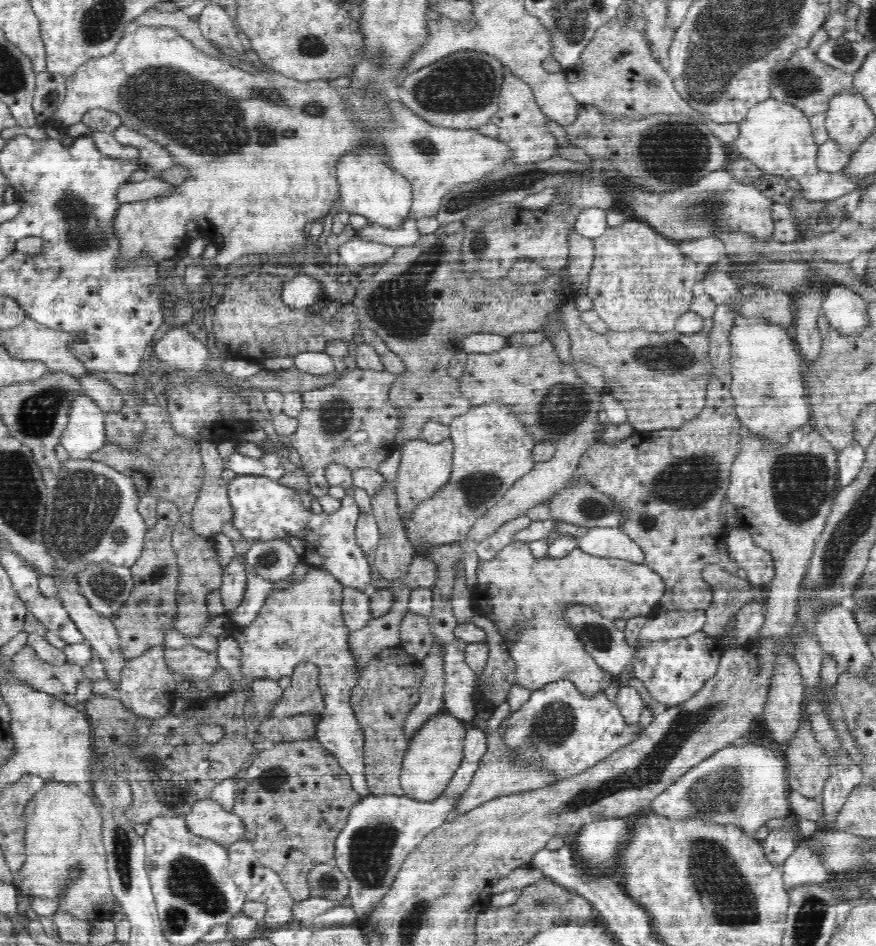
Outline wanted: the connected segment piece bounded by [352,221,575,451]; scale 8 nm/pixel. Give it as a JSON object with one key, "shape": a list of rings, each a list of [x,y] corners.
{"shape":[[[463,221],[445,223],[440,226],[436,232],[421,234],[420,238],[417,239],[417,242],[410,246],[395,247],[395,253],[392,255],[392,258],[380,266],[380,271],[376,272],[376,274],[372,274],[367,281],[362,281],[360,286],[356,289],[356,295],[354,296],[352,304],[355,307],[356,317],[359,318],[362,327],[372,330],[375,335],[382,338],[388,348],[400,356],[406,365],[406,370],[399,375],[396,382],[391,384],[388,401],[399,418],[399,427],[395,441],[397,444],[396,448],[400,451],[406,442],[420,438],[421,430],[423,429],[424,424],[429,420],[435,420],[442,424],[449,425],[453,418],[461,416],[470,410],[472,404],[461,394],[461,384],[458,382],[458,379],[452,378],[446,371],[452,357],[461,349],[460,347],[463,344],[464,338],[481,333],[510,337],[512,334],[541,331],[542,326],[546,324],[548,314],[560,310],[562,306],[567,304],[568,300],[575,298],[575,291],[574,288],[572,288],[572,280],[570,279],[570,262],[565,264],[565,266],[560,266],[558,270],[552,270],[552,274],[546,275],[544,281],[538,284],[517,285],[513,284],[513,282],[507,278],[488,280],[484,278],[484,275],[478,273],[468,276],[466,268],[463,267],[463,232]]]}

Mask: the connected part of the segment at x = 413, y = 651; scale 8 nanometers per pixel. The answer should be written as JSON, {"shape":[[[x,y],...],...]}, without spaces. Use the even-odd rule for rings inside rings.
{"shape":[[[408,611],[400,625],[400,640],[400,647],[418,663],[422,662],[434,648],[429,619]]]}

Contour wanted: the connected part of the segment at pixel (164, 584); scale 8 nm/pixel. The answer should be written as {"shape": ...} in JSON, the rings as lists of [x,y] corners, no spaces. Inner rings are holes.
{"shape":[[[158,499],[156,505],[157,522],[152,530],[146,530],[143,552],[129,568],[132,573],[134,588],[128,602],[110,616],[119,630],[120,646],[127,660],[144,654],[152,646],[164,645],[164,634],[175,628],[178,612],[179,583],[182,581],[181,564],[174,548],[171,546],[172,531],[180,520],[180,511],[175,502]]]}

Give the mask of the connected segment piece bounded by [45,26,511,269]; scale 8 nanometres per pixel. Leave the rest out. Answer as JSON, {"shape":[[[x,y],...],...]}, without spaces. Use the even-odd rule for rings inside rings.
{"shape":[[[139,26],[134,30],[128,30],[118,42],[114,54],[104,55],[103,57],[87,59],[82,63],[76,71],[73,72],[66,82],[66,94],[63,103],[58,106],[58,110],[47,120],[45,126],[56,126],[66,129],[71,124],[76,124],[82,120],[82,116],[91,108],[104,108],[110,112],[120,115],[122,125],[146,136],[146,138],[158,142],[162,148],[166,149],[172,159],[174,165],[184,166],[188,169],[188,178],[182,184],[174,185],[174,190],[164,194],[164,196],[156,196],[148,200],[141,200],[131,203],[123,203],[119,206],[118,212],[115,214],[114,229],[118,232],[119,241],[122,243],[122,256],[124,260],[136,260],[140,254],[145,253],[151,256],[151,259],[163,262],[165,259],[176,258],[181,255],[181,249],[184,247],[184,236],[186,236],[187,224],[195,222],[198,229],[204,234],[210,234],[214,244],[220,248],[220,254],[216,255],[215,261],[219,268],[226,269],[227,265],[234,260],[240,259],[240,256],[246,258],[260,258],[262,254],[270,254],[270,252],[278,252],[278,254],[288,254],[292,256],[292,252],[296,250],[303,251],[306,247],[306,235],[304,235],[304,226],[308,221],[315,221],[328,214],[330,207],[337,204],[340,200],[339,182],[337,181],[336,164],[340,157],[346,156],[348,153],[359,152],[362,148],[372,148],[374,152],[380,152],[385,157],[387,164],[396,172],[411,181],[413,202],[408,212],[407,219],[418,220],[422,217],[437,216],[442,197],[450,192],[455,186],[462,183],[472,182],[486,176],[496,165],[506,164],[511,150],[503,142],[497,138],[480,134],[476,129],[456,129],[453,127],[436,126],[429,123],[427,119],[420,118],[415,111],[408,109],[402,101],[391,100],[387,95],[371,94],[366,90],[353,92],[352,95],[346,94],[346,90],[340,90],[336,86],[332,86],[328,79],[311,80],[308,82],[300,82],[294,78],[270,72],[270,70],[262,70],[260,74],[248,74],[244,70],[238,70],[216,57],[212,57],[197,49],[190,40],[182,37],[175,28],[168,26]],[[180,72],[186,72],[194,82],[192,84],[178,84],[176,76],[180,76]],[[352,96],[364,96],[365,100],[380,100],[388,114],[385,114],[385,120],[377,123],[374,127],[363,126],[362,123],[356,122],[354,113],[351,112],[350,98]],[[262,134],[272,134],[272,144],[270,146],[260,146],[258,140],[262,140]]]}

